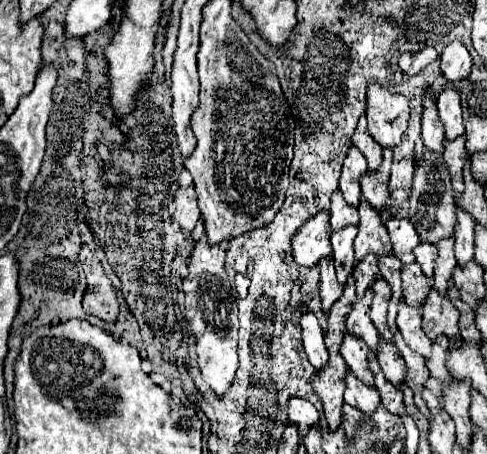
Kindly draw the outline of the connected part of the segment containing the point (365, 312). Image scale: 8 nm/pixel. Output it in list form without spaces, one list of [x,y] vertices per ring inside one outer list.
[[[372,289],[366,291],[362,299],[352,303],[352,311],[346,315],[346,329],[360,339],[364,339],[374,353],[374,343],[378,343],[378,331],[370,319],[370,303],[372,303]]]

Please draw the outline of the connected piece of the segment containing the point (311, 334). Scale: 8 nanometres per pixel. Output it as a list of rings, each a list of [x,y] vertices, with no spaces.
[[[312,311],[302,313],[300,317],[300,327],[302,327],[302,343],[304,343],[304,351],[308,355],[308,361],[318,369],[326,365],[328,359],[328,351],[326,345],[322,343],[322,335],[324,331],[318,325],[318,319],[314,317]]]

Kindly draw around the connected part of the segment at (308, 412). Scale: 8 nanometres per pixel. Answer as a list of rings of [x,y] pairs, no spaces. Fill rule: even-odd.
[[[292,397],[288,401],[288,421],[296,423],[302,431],[306,431],[306,427],[312,427],[314,423],[318,423],[318,419],[320,419],[320,415],[310,401],[298,399],[298,397]]]

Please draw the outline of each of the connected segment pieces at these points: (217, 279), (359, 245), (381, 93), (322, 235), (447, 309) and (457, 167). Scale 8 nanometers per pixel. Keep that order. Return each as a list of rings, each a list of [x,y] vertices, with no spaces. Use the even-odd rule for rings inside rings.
[[[206,235],[194,247],[194,253],[188,263],[188,277],[182,281],[184,291],[184,309],[186,321],[190,325],[190,333],[194,337],[196,353],[198,353],[198,367],[202,379],[210,385],[210,391],[222,397],[234,381],[238,369],[238,309],[236,309],[236,293],[228,281],[224,269],[224,249],[210,247],[206,243]]]
[[[360,199],[358,205],[360,211],[360,223],[358,223],[358,235],[354,239],[354,251],[356,251],[356,259],[366,257],[370,251],[374,251],[374,255],[390,255],[390,239],[388,239],[388,231],[380,219],[380,213],[366,203],[366,199]]]
[[[370,81],[366,91],[368,129],[382,147],[396,147],[408,127],[408,99]]]
[[[328,211],[310,217],[292,237],[292,257],[298,265],[314,267],[322,255],[330,255]]]
[[[434,287],[426,295],[422,303],[422,327],[426,335],[434,341],[436,335],[454,335],[454,339],[462,339],[458,331],[458,309],[452,305],[448,295],[440,295]]]
[[[460,135],[454,141],[444,139],[444,161],[448,165],[448,171],[452,175],[452,187],[454,191],[464,191],[464,181],[462,181],[462,167],[466,163],[466,137]]]

